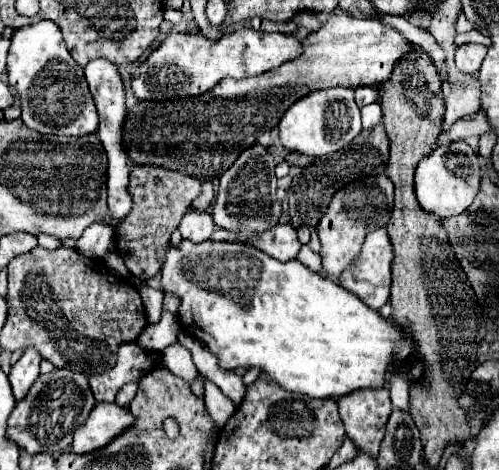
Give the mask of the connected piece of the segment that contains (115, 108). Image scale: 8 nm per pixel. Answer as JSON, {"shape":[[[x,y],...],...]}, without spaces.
{"shape":[[[91,60],[85,66],[85,78],[89,84],[89,90],[95,98],[97,110],[99,110],[99,118],[101,118],[101,126],[99,126],[99,140],[107,152],[109,158],[109,166],[107,166],[107,190],[109,190],[109,210],[111,214],[115,214],[117,218],[123,218],[131,212],[131,194],[129,194],[129,172],[131,166],[127,162],[127,150],[123,144],[123,126],[125,126],[125,118],[127,118],[127,106],[125,106],[125,84],[121,80],[121,74],[117,70],[115,64],[107,62],[107,60]]]}

